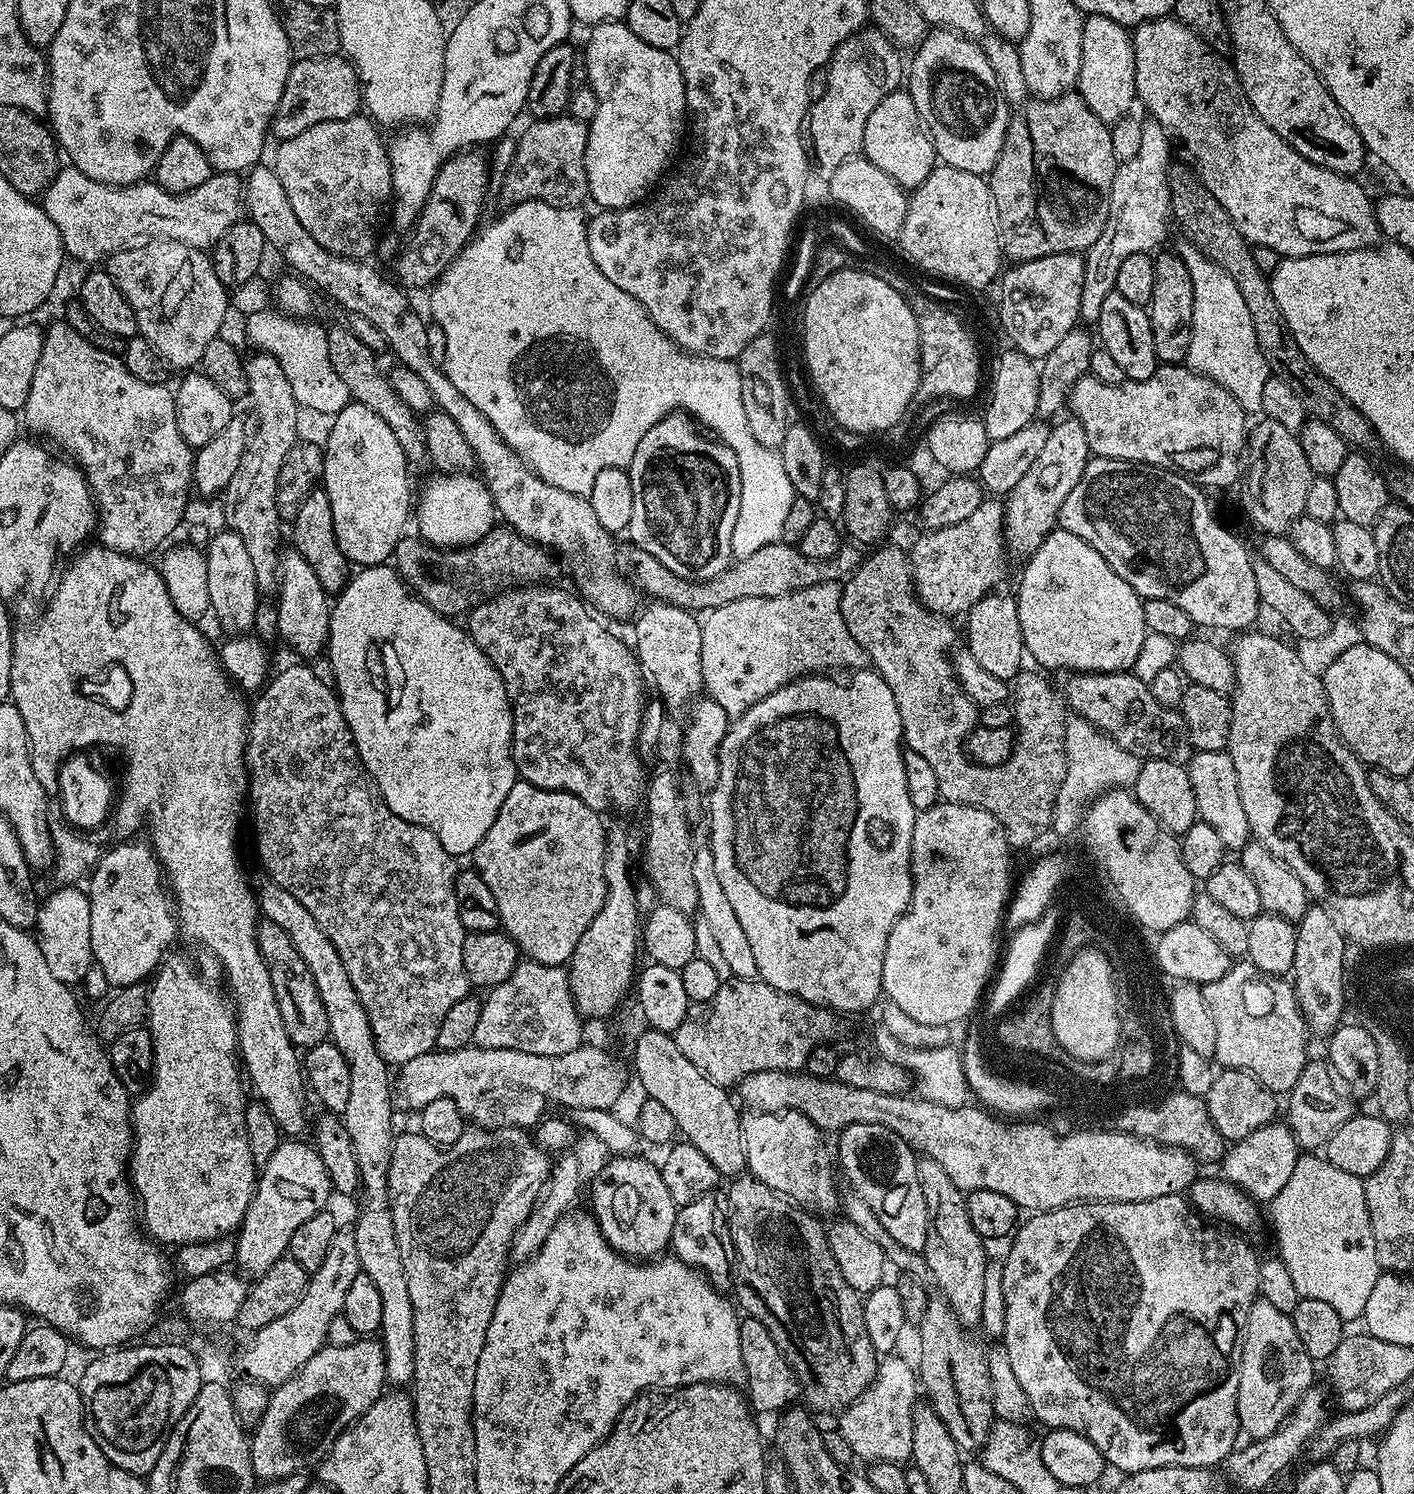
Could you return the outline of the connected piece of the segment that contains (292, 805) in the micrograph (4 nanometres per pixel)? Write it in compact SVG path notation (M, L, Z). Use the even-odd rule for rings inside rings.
M296 663L300 664L292 664L289 668L282 669L277 676L275 673L260 694L264 696L257 695L256 705L253 703L250 708L248 741L244 747L244 762L248 765L246 812L247 815L248 812L252 815L252 836L256 839L256 852L260 855L261 866L268 871L267 879L282 886L282 890L290 890L290 894L294 894L294 898L298 898L298 902L302 902L302 906L310 910L314 922L322 926L326 938L334 942L334 950L338 950L338 958L342 958L342 966L346 966L346 974L350 974L350 982L354 982L354 990L366 1010L378 1054L390 1066L399 1066L410 1062L410 1058L418 1058L418 1054L426 1054L436 1048L442 1018L446 1018L450 1008L470 992L466 966L462 966L462 942L466 933L462 918L458 918L458 898L454 898L457 861L444 849L442 842L434 838L430 830L398 818L398 814L394 814L394 810L386 806L372 775L365 770L354 738L346 726L340 697L333 688L326 686L312 673L307 663Z

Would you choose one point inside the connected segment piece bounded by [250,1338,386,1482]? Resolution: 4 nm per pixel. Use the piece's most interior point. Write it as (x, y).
(304, 1417)

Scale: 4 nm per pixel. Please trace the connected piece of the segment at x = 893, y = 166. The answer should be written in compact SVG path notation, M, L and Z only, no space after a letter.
M897 90L886 94L878 106L866 118L863 159L874 162L882 174L891 180L897 180L900 187L911 190L920 185L935 169L938 163L936 148L928 135L918 110L912 101L912 95L906 90Z

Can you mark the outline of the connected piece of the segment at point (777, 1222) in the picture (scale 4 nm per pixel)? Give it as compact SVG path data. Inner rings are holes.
M741 1174L735 1177L729 1184L732 1185L726 1188L728 1198L728 1225L730 1226L730 1234L732 1235L732 1245L736 1251L736 1259L734 1261L735 1303L741 1309L744 1307L745 1309L743 1311L747 1315L753 1316L758 1322L762 1322L762 1326L766 1326L766 1330L770 1330L770 1338L774 1338L778 1350L786 1358L786 1362L792 1367L794 1374L800 1380L803 1403L816 1414L819 1414L819 1412L839 1413L841 1410L847 1408L849 1404L853 1404L867 1390L870 1382L876 1376L878 1367L878 1353L874 1350L874 1346L870 1346L870 1338L866 1334L864 1301L861 1293L856 1292L854 1286L850 1286L846 1282L846 1278L842 1278L842 1274L838 1270L838 1262L834 1262L834 1254L830 1254L825 1225L820 1225L816 1221L819 1219L813 1213L789 1200L788 1197L781 1196L779 1192L775 1192L770 1186L766 1186L761 1180L757 1180L751 1174Z

